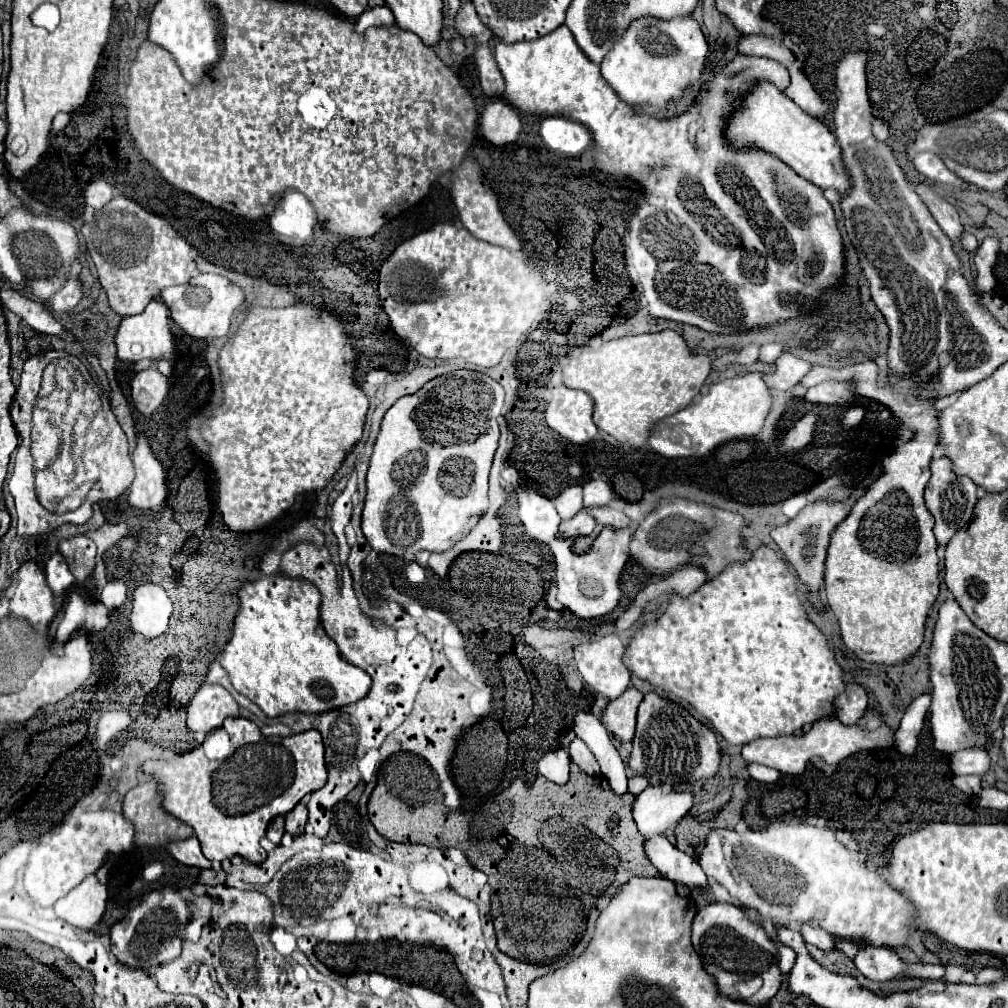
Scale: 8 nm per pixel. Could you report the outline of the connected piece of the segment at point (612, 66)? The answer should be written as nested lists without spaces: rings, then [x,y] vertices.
[[[691,16],[673,18],[667,22],[643,18],[633,22],[615,48],[607,52],[601,62],[601,74],[617,96],[633,108],[649,104],[665,110],[669,102],[683,98],[691,84],[701,78],[707,50],[709,46],[705,34]]]

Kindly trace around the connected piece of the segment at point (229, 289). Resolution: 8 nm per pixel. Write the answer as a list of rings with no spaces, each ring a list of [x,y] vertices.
[[[199,274],[183,286],[171,286],[163,290],[163,302],[167,304],[173,322],[191,338],[219,338],[227,336],[231,318],[245,302],[245,292],[231,280],[219,274]]]

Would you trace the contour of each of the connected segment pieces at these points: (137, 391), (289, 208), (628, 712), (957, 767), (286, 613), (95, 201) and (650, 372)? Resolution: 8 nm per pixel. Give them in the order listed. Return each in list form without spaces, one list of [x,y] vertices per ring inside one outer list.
[[[147,368],[135,374],[131,380],[131,398],[141,414],[157,410],[169,392],[169,380],[157,368]]]
[[[297,190],[283,192],[275,212],[269,216],[269,226],[280,242],[289,246],[313,243],[313,226],[317,224],[311,202]]]
[[[627,688],[617,700],[609,702],[603,712],[603,722],[607,730],[621,740],[629,742],[635,734],[635,714],[643,700],[643,694],[637,688]]]
[[[967,748],[951,754],[953,774],[977,774],[983,776],[991,768],[991,758],[983,748]]]
[[[281,572],[263,576],[241,588],[241,608],[235,616],[233,638],[223,648],[219,660],[227,670],[233,688],[253,700],[267,716],[285,712],[325,712],[361,700],[371,688],[371,676],[341,658],[337,644],[319,624],[319,590],[309,580],[291,580]]]
[[[103,180],[91,182],[85,190],[85,202],[89,206],[93,206],[95,210],[103,208],[113,196],[115,196],[115,188],[109,182],[103,182]]]
[[[663,330],[607,340],[599,348],[583,346],[581,354],[563,368],[563,382],[567,388],[585,390],[593,398],[593,422],[599,430],[621,444],[641,448],[657,420],[691,404],[709,370],[711,362],[707,356],[693,356],[677,332]]]

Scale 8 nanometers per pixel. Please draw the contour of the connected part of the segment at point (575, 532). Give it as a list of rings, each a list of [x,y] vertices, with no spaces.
[[[583,508],[575,518],[561,522],[559,526],[559,534],[567,536],[567,538],[579,538],[579,536],[589,536],[595,528],[595,518],[593,518],[593,510]]]

